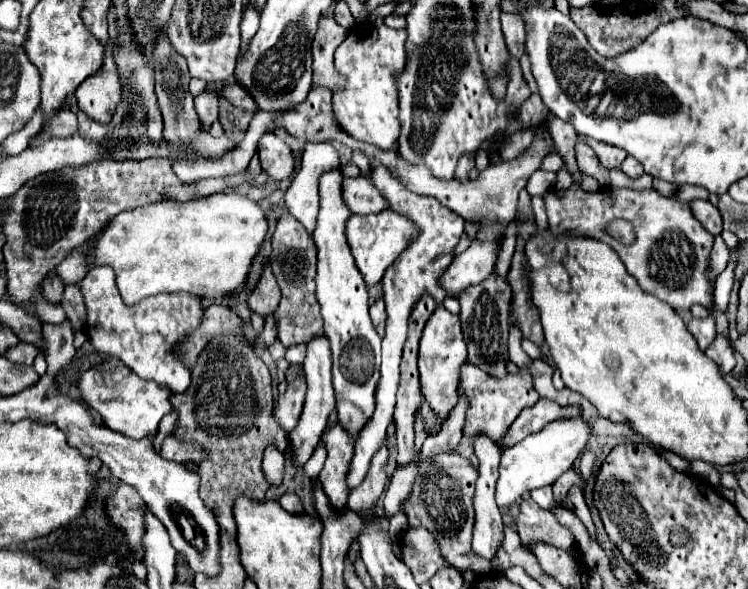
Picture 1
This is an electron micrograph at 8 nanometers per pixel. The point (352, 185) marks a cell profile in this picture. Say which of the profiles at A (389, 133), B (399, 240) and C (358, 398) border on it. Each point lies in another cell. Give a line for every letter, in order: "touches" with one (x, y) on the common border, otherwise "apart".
A: apart
B: touches (370, 213)
C: touches (342, 198)

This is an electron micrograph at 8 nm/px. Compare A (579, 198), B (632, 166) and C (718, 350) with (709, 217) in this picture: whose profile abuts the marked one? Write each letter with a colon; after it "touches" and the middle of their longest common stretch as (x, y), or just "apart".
A: touches (700, 221)
B: apart
C: apart

